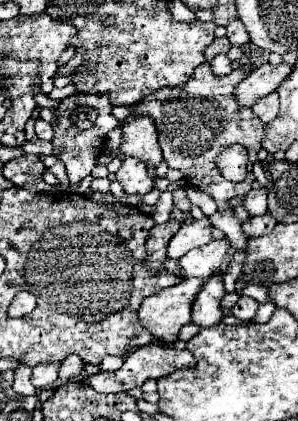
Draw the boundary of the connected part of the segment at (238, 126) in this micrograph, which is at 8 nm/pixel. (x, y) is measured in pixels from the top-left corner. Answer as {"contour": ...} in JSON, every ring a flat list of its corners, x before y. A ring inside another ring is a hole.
{"contour":[[204,62,204,64,200,64,200,68,196,68,194,76,184,86,160,88,160,92,152,92,152,96,146,96,134,108,134,112,126,118,126,120,132,120,138,114,156,116,156,130,158,130,158,140,160,140,162,152,164,152,164,162,168,164,168,168,178,168,184,174,184,180,188,186,198,188,214,198,214,202,218,204,218,212,214,212,210,216,210,222,214,228,218,228,226,234,226,238,230,240,230,246,234,250,240,250,246,246,246,236,242,232,242,222,236,218,228,200,232,200,236,196,244,196,252,190,252,182,254,182,252,164,256,162,256,152,262,148,262,134,264,134,262,132,264,124,260,122,260,118,250,108,248,110,240,108,232,96,236,84,246,74,248,74,248,70,238,68,238,70,232,70,228,76,216,78,212,74,210,64],[232,144,244,144,250,154,248,178,238,184,222,178,222,174,218,172,216,162,214,162,216,156,226,146,232,146]]}

